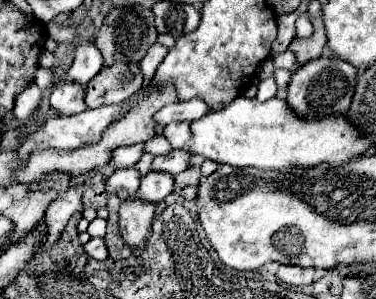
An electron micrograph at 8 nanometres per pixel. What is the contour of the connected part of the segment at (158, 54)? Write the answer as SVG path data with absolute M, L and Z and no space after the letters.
M156 43L156 45L152 45L148 49L148 53L144 55L144 59L140 61L140 71L142 71L144 83L148 83L154 77L158 65L162 63L162 57L166 57L166 47L162 47L162 45Z

